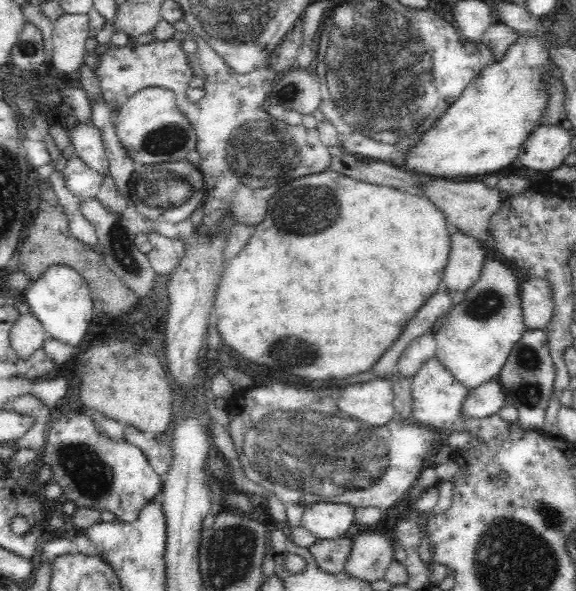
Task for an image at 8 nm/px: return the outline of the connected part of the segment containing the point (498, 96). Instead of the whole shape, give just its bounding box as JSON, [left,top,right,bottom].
[395,36,553,180]

